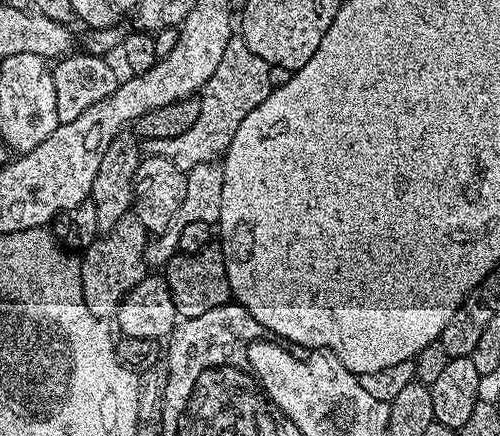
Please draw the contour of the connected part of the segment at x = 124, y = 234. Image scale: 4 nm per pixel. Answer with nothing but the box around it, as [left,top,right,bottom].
[79,214,149,318]

